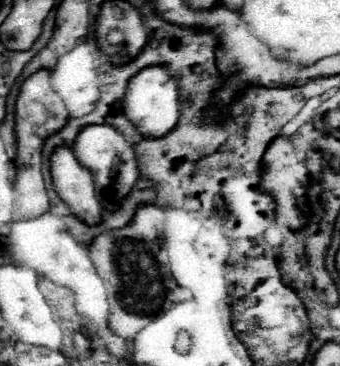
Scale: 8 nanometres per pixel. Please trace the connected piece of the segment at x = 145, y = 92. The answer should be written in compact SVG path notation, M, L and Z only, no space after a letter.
M161 64L139 70L127 84L127 92L123 96L123 108L125 108L125 116L133 120L133 124L143 136L149 138L165 136L179 120L179 92L177 92L175 78Z

